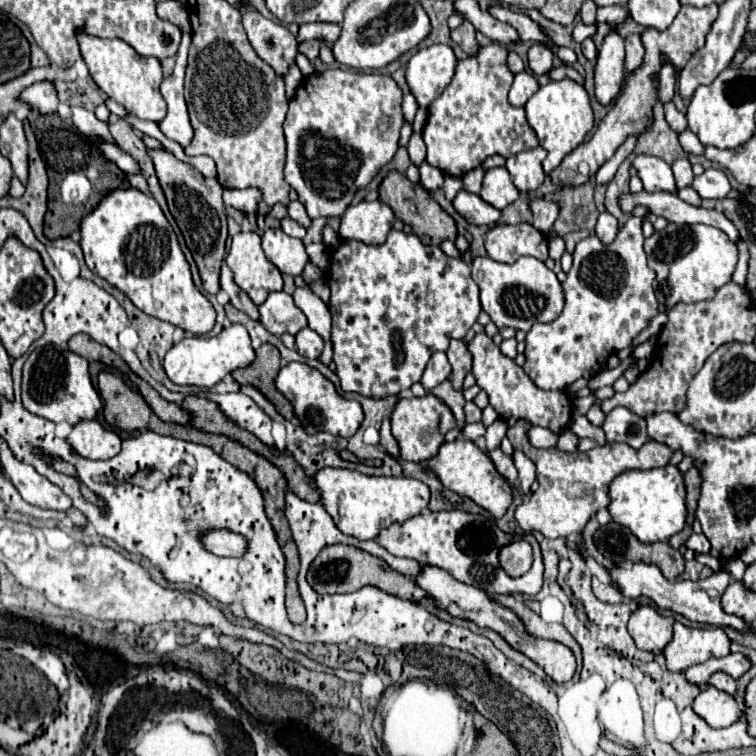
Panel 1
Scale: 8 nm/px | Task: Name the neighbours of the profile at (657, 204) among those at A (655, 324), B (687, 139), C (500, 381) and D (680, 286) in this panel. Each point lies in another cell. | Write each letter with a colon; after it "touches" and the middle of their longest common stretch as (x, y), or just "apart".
A: apart
B: apart
C: apart
D: touches (708, 225)

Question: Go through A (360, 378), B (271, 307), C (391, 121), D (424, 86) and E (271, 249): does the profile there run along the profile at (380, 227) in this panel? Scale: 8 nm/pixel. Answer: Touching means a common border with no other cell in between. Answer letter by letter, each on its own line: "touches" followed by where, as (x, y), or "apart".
A: touches (369, 244)
B: apart
C: touches (345, 210)
D: apart
E: apart

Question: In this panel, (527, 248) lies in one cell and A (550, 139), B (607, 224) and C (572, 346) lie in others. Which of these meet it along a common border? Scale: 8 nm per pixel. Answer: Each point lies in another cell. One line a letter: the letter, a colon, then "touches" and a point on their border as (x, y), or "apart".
A: apart
B: apart
C: apart

